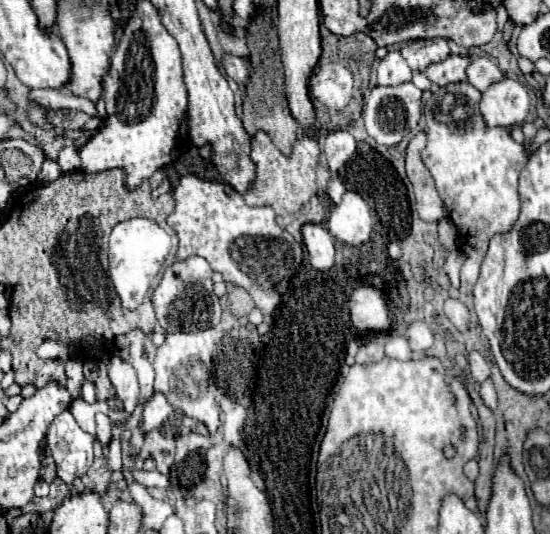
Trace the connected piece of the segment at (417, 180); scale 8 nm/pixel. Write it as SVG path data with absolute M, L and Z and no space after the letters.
M416 132L406 148L406 174L414 186L420 218L424 222L438 222L446 216L446 208L444 208L442 198L436 192L432 174L428 172L428 168L424 166L422 158L420 158L424 144L426 144L426 134Z

